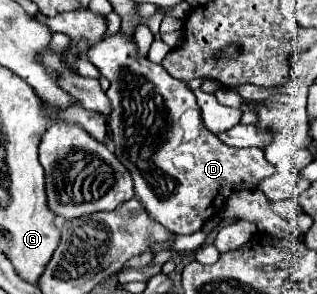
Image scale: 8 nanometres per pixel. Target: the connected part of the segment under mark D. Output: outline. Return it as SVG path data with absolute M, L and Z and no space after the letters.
M120 29L118 33L104 37L88 51L88 59L112 85L112 109L108 127L116 145L114 153L118 161L122 161L122 165L126 165L126 169L130 171L138 201L166 229L180 235L198 231L206 219L222 209L222 201L226 201L232 193L256 189L262 179L276 173L276 167L266 159L262 149L238 149L218 141L218 137L202 125L200 109L196 105L192 89L188 89L184 81L170 77L162 65L154 65L146 57L142 57L138 53L134 33L124 33Z

